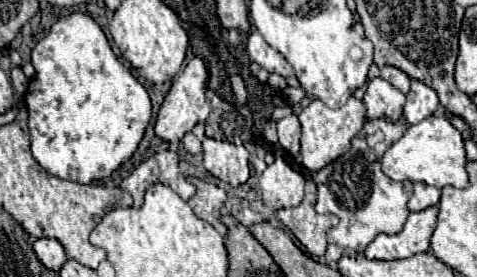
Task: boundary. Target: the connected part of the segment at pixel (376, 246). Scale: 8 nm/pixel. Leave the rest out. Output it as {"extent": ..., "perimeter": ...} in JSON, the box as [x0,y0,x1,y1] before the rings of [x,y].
{"extent":[363,207,437,259],"perimeter":[[[429,207],[417,213],[409,213],[403,231],[395,235],[377,235],[365,249],[363,255],[367,259],[405,259],[415,253],[429,251],[431,235],[437,223],[437,207]]]}

